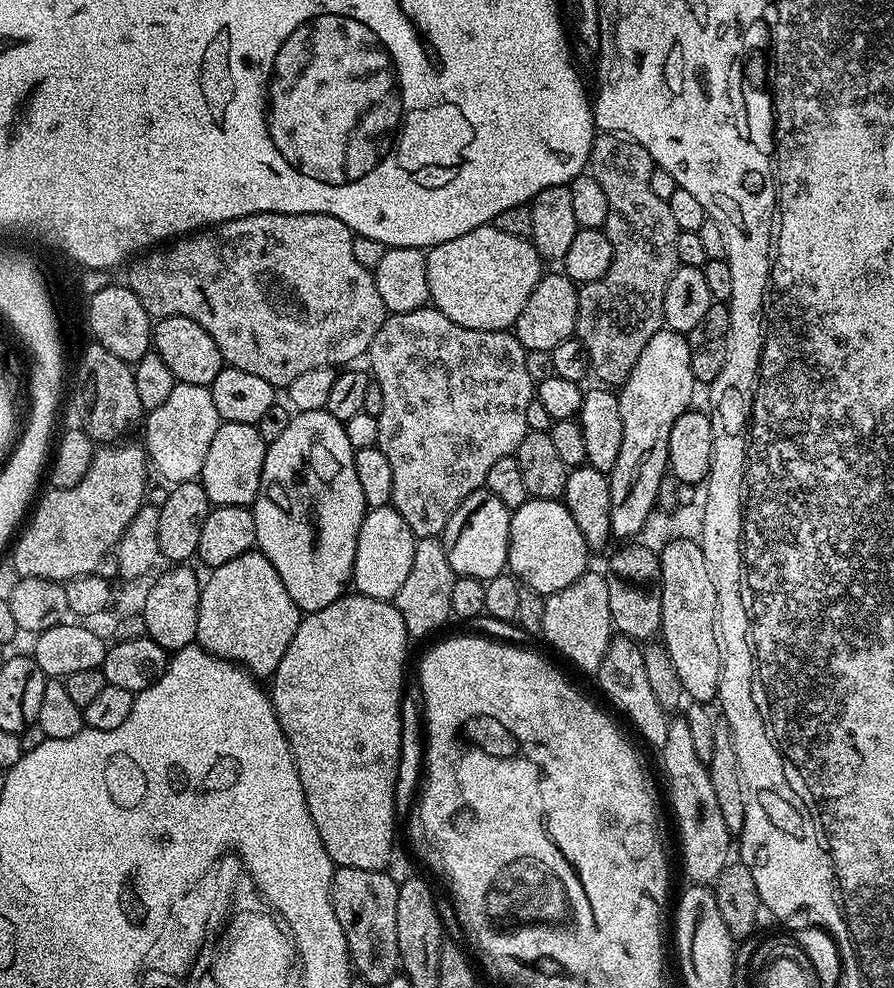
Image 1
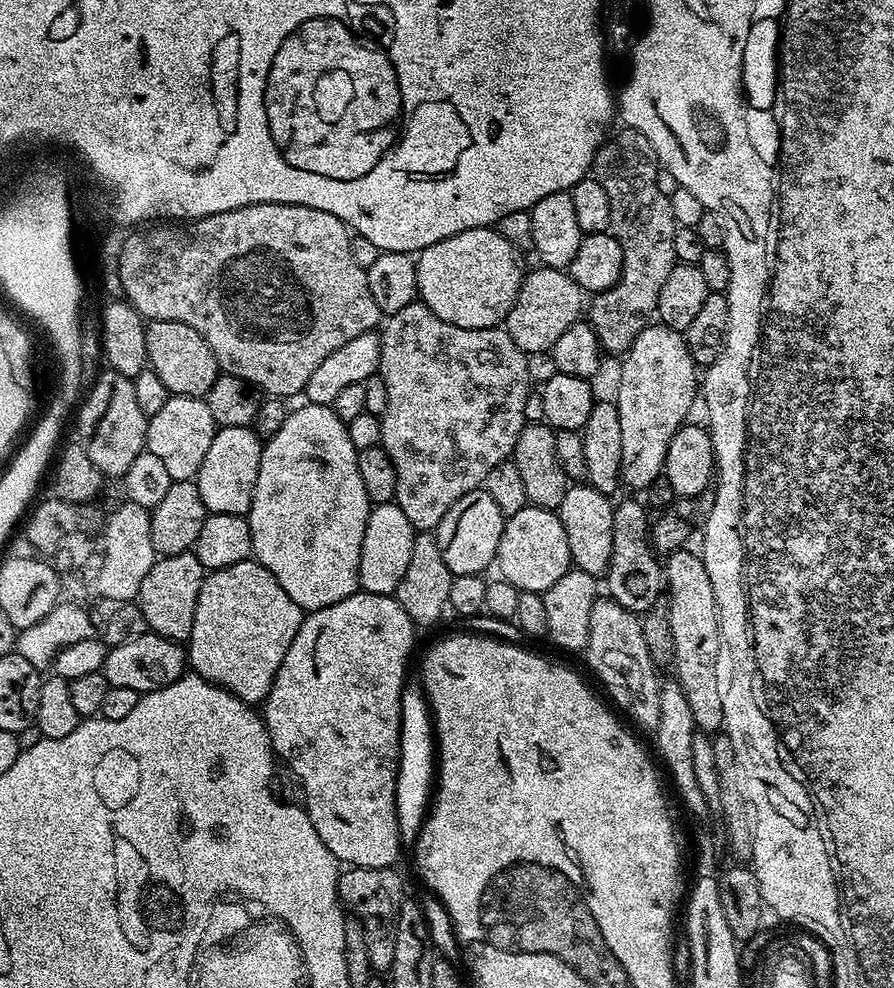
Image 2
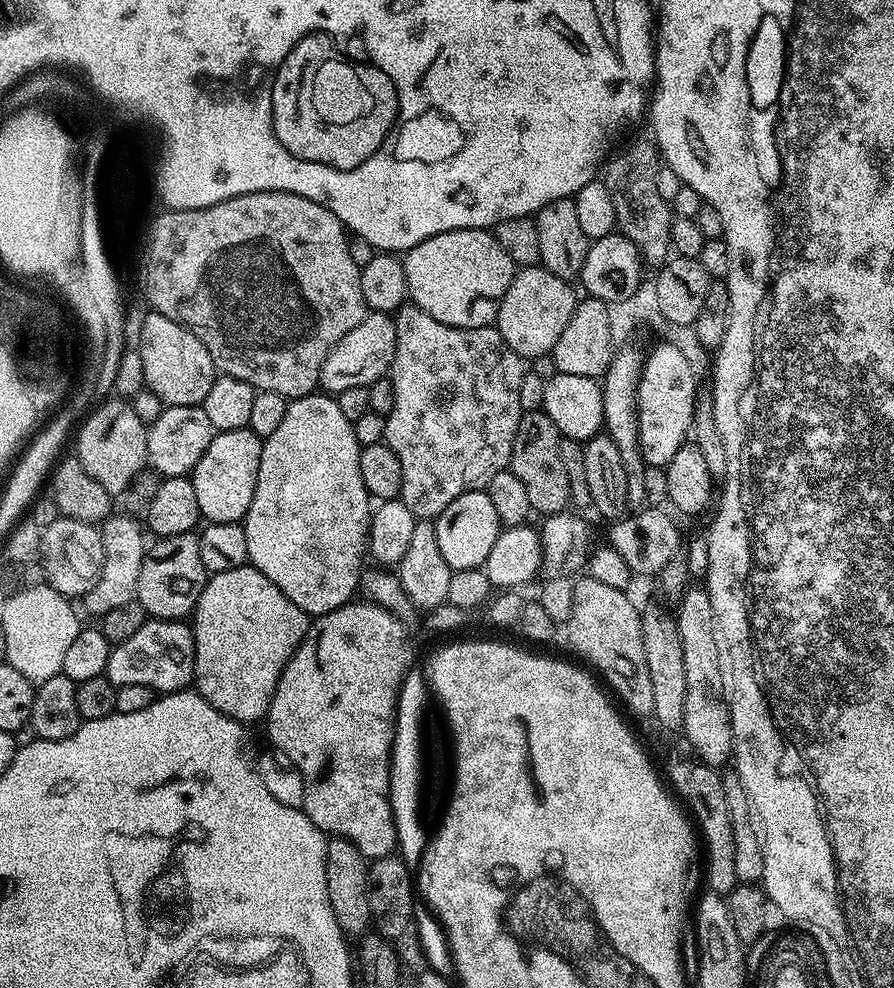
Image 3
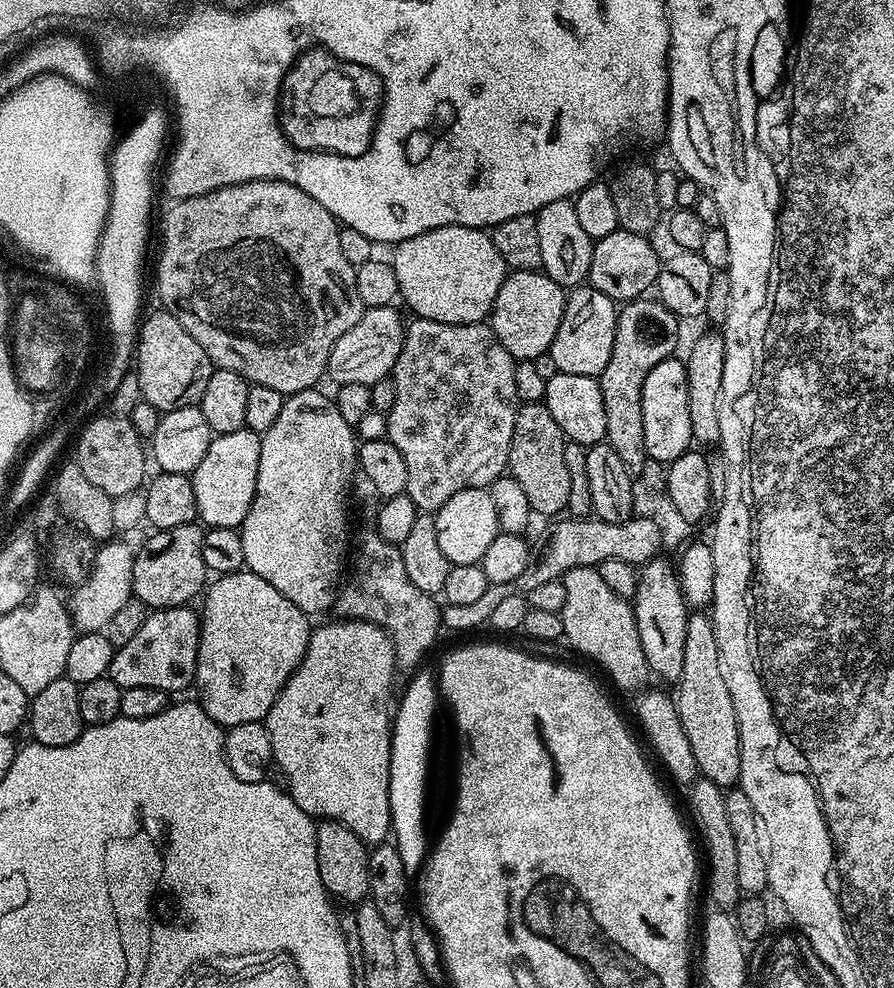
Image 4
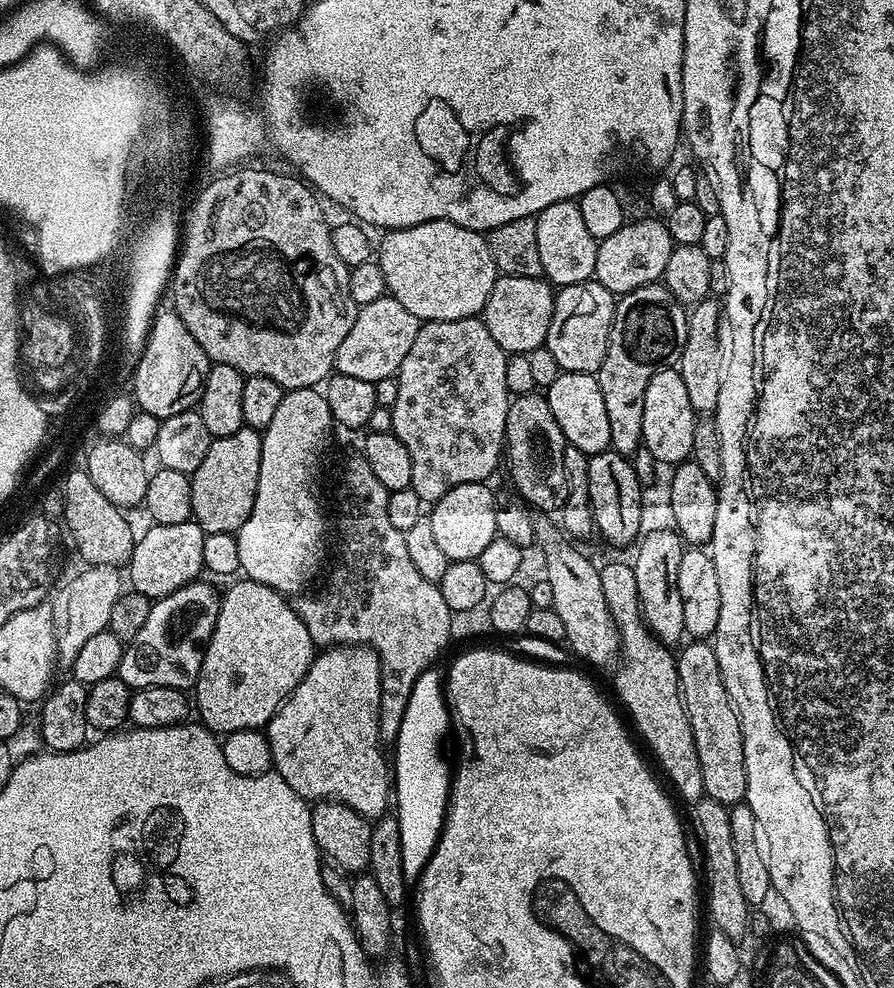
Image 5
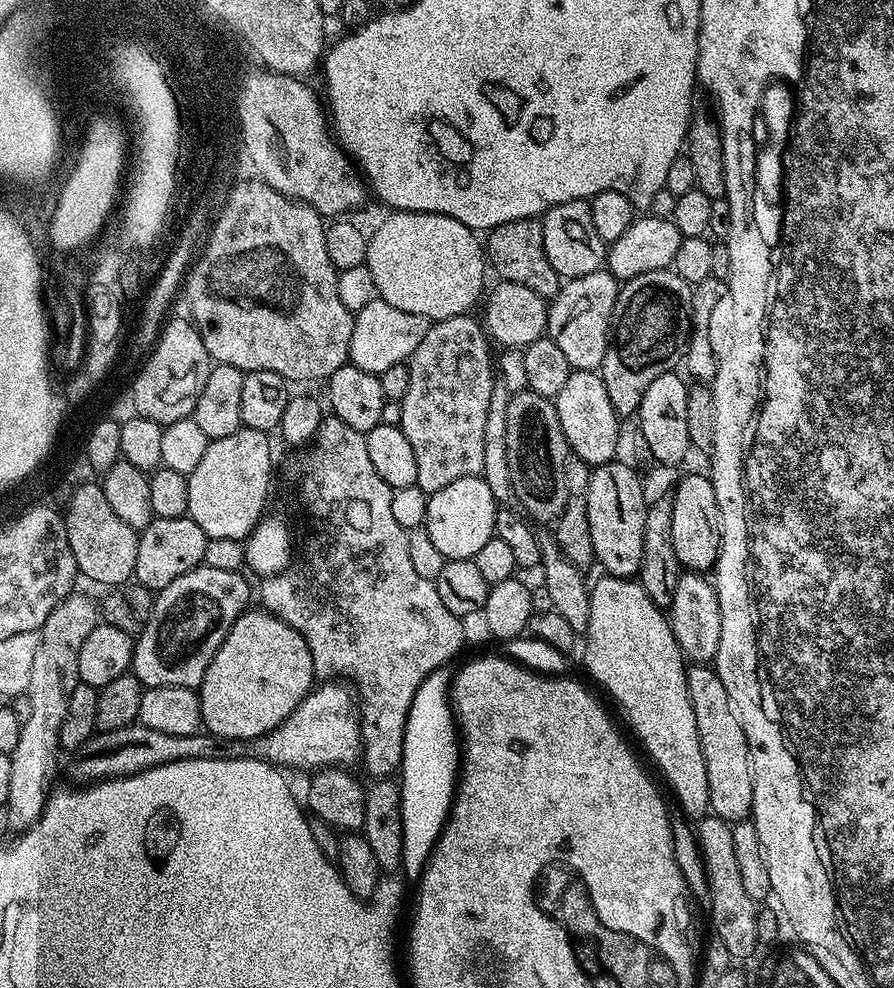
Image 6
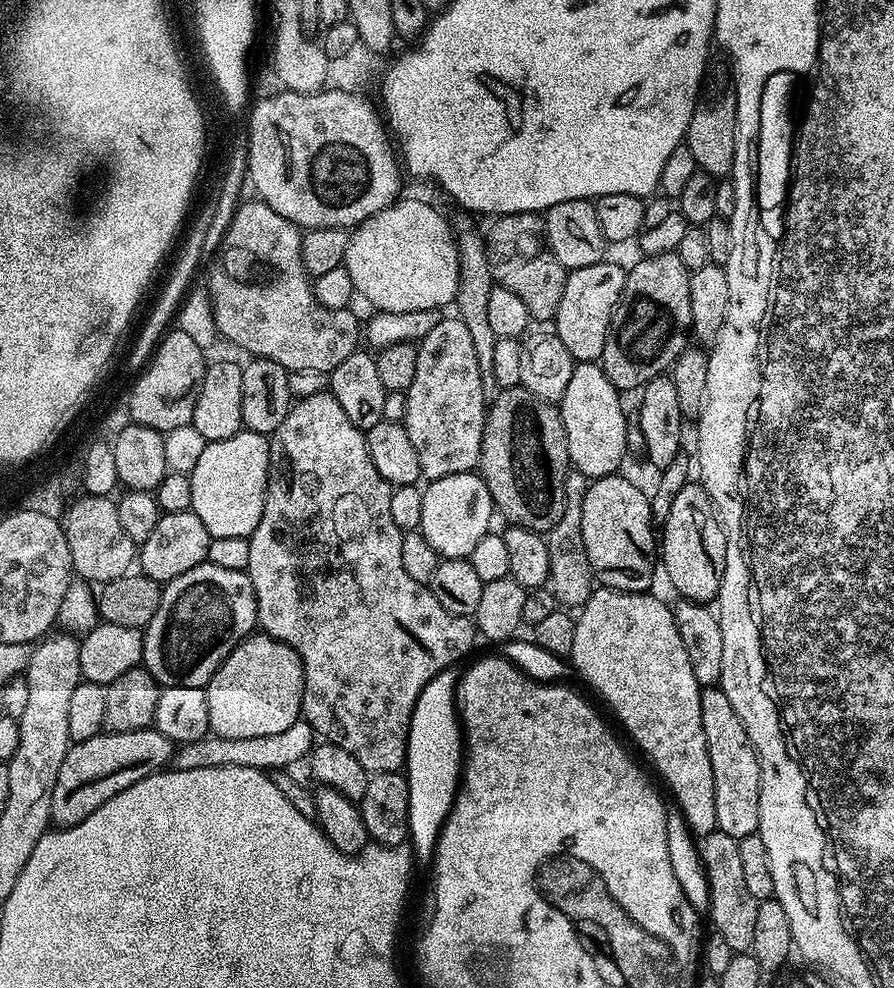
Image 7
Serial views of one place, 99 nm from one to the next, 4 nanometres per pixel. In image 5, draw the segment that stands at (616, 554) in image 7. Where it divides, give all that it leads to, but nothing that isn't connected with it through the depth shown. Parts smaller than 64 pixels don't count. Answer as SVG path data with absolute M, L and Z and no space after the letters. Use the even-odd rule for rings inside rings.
M611 450L598 452L588 457L588 481L595 531L601 532L612 544L631 545L641 535L640 519L644 516L644 508L640 505L642 486L636 477L633 461Z

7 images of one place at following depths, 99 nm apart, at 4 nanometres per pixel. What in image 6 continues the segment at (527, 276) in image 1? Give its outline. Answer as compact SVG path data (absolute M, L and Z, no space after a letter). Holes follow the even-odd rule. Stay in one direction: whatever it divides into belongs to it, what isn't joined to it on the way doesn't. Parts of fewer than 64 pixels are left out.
M393 211L368 236L368 259L370 274L374 274L374 286L379 299L406 310L406 314L425 316L429 322L463 316L481 303L486 292L486 248L473 229L441 212Z

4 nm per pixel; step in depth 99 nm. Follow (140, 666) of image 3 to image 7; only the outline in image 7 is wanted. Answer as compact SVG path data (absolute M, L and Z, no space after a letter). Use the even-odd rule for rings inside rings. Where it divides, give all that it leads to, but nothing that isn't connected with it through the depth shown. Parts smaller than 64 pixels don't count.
M207 562L199 564L194 566L194 570L186 570L186 574L163 585L158 610L154 618L150 618L148 627L143 629L143 667L163 687L194 686L207 689L218 666L222 666L222 662L242 641L253 635L257 624L256 595L247 571L226 570L223 566L214 566Z

